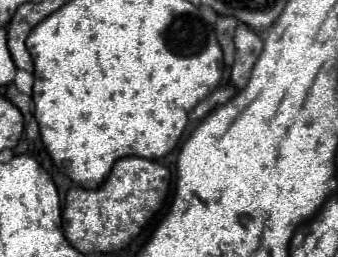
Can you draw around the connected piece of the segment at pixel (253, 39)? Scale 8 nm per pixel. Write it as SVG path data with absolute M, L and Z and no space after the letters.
M239 25L235 31L235 63L231 69L231 85L235 89L243 89L247 85L251 69L261 49L263 39L257 33L253 33L247 25Z

